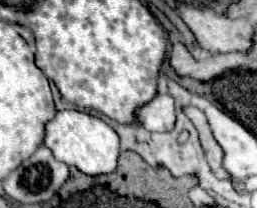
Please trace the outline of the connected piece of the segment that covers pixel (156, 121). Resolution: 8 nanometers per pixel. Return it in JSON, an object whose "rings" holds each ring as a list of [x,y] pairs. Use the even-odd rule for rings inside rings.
{"rings":[[[158,93],[150,103],[142,105],[134,113],[136,123],[140,123],[148,131],[168,131],[174,125],[174,101],[170,95]]]}

